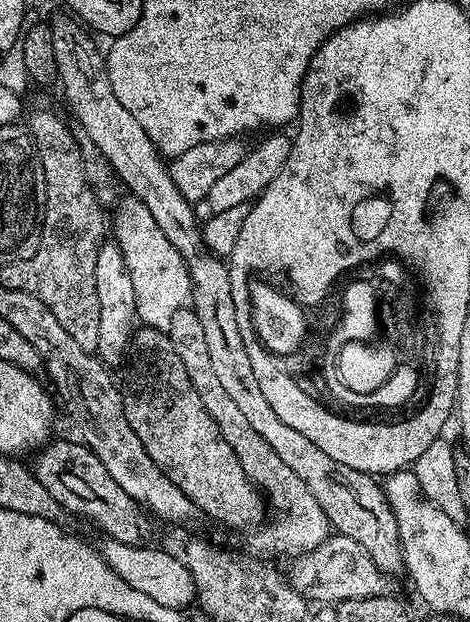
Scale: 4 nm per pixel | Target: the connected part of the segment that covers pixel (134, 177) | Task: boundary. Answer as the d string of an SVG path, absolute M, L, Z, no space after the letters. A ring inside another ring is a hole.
M67 18L51 20L50 23L54 33L54 57L58 61L58 87L64 90L64 99L72 110L71 118L76 118L75 122L86 129L90 141L98 145L102 157L106 157L116 170L117 179L127 190L128 187L132 190L129 191L131 198L144 202L146 209L150 209L150 217L158 221L158 229L166 233L170 245L174 245L174 249L178 249L180 256L187 261L192 278L190 307L196 312L198 321L202 321L210 361L222 389L226 389L228 396L238 405L254 433L258 433L258 437L262 437L262 441L266 441L266 445L282 457L283 463L290 465L290 469L306 481L306 489L310 489L310 493L314 493L314 501L322 505L322 513L326 513L331 530L350 537L350 541L358 541L358 545L370 553L370 561L374 561L385 575L395 577L399 572L401 574L405 568L398 521L394 521L383 486L373 476L350 469L350 465L342 465L342 461L334 461L334 457L322 453L314 441L298 433L298 429L290 429L290 425L283 423L278 413L270 409L270 401L266 401L254 378L254 368L250 366L250 344L244 340L244 331L239 323L242 315L236 310L231 296L229 264L205 247L202 223L199 218L196 220L197 208L174 185L168 172L169 164L148 128L138 125L130 109L118 101L114 85L110 85L105 56L96 48L89 28L75 18Z

